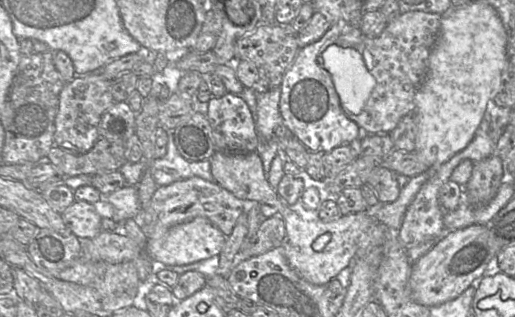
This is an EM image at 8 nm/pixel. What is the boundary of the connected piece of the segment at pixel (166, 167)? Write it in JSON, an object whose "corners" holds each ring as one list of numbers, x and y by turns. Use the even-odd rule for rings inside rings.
{"corners":[[173,130,168,131,167,151,163,158,148,163,149,170,158,186,165,186,179,180,199,177,213,181,210,161,188,161,183,158,175,145]]}

